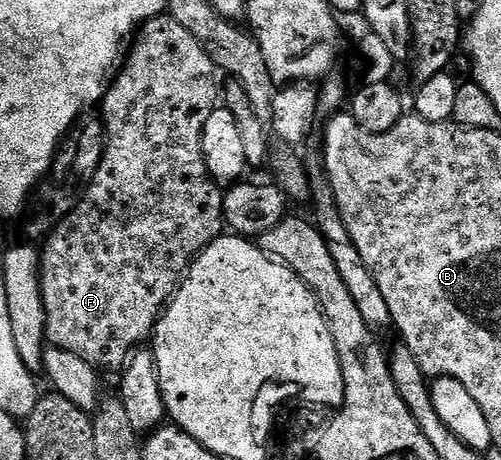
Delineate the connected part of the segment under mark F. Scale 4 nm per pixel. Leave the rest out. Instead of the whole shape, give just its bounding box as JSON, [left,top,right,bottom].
[39,16,224,372]

